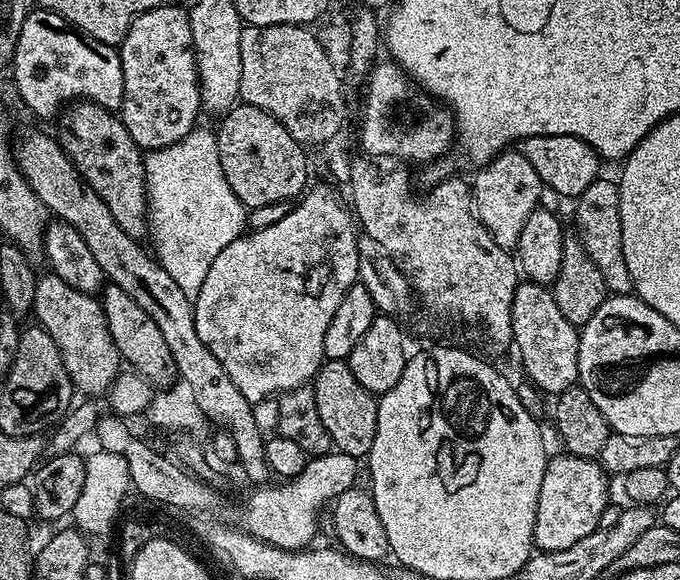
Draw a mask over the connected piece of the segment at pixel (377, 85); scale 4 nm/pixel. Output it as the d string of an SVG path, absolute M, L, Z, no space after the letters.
M387 63L377 68L375 65L366 76L368 89L360 112L363 155L377 161L409 160L412 164L424 164L446 155L456 138L456 117L432 93L425 92L399 64Z

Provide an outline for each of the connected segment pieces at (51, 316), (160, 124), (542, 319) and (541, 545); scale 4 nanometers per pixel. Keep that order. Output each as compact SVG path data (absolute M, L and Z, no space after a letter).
M45 274L37 279L32 312L34 317L36 316L35 323L39 327L45 328L50 334L50 338L54 338L54 342L60 347L62 360L66 366L66 374L70 374L73 389L77 393L85 392L82 394L88 398L103 397L115 382L116 376L122 371L120 351L114 346L112 335L106 326L103 303L93 293L74 290L74 286L62 282L62 278Z
M170 2L166 6L158 6L154 10L146 10L142 14L138 14L138 18L134 18L130 30L126 30L126 38L118 46L120 61L122 62L122 82L124 83L124 100L120 103L118 115L120 121L126 126L130 138L134 138L134 142L141 150L165 148L182 138L186 138L186 134L190 134L193 128L197 127L199 120L196 119L202 116L200 79L198 78L198 70L196 69L196 51L192 49L192 31L190 30L188 13L189 9L187 7L179 8L176 2Z
M531 282L517 283L512 303L512 344L520 351L520 364L529 381L541 393L559 394L579 381L577 325L566 322L558 302L554 302L551 287Z
M559 454L560 456L553 455L549 459L546 466L546 474L542 474L542 490L538 490L538 514L534 518L534 545L541 552L558 551L563 549L569 549L574 542L581 541L586 535L590 534L596 528L599 528L599 519L603 510L607 508L610 503L610 497L608 497L608 480L610 481L609 473L605 472L604 467L601 466L595 459L587 456L569 456L567 454Z

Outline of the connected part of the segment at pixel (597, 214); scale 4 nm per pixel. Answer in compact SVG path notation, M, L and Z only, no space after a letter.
M605 178L596 179L575 201L578 239L586 254L602 270L609 293L627 296L633 291L630 270L626 270L626 258L622 254L622 218L620 217L620 190L615 183Z

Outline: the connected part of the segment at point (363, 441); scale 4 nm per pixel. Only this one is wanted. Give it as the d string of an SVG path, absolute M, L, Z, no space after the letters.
M325 359L310 384L314 390L314 402L318 402L318 418L326 426L335 451L345 452L357 458L367 457L370 446L374 446L374 434L378 426L377 397L350 370L347 360Z

